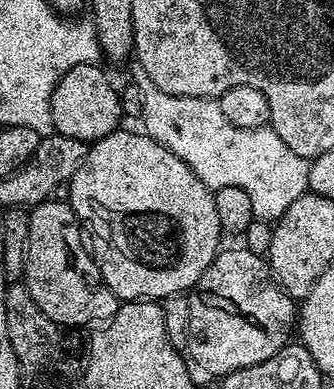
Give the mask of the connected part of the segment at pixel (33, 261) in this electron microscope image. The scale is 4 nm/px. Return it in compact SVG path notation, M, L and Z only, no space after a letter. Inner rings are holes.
M48 200L39 203L30 211L29 220L29 248L27 249L27 263L23 269L22 281L27 287L29 296L37 300L37 308L49 316L55 325L60 328L66 326L87 326L90 322L94 324L106 323L120 308L120 299L115 293L103 283L103 276L99 273L98 265L93 257L92 251L83 247L79 241L77 230L81 223L75 217L70 205L66 202L55 202Z

